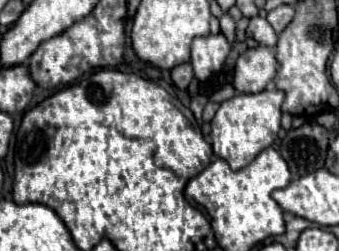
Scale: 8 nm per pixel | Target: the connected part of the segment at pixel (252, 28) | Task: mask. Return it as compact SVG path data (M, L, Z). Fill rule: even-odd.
M255 16L249 20L249 26L245 30L247 38L253 38L255 42L263 44L263 46L273 46L277 42L277 34L273 32L273 28L269 26L269 22L261 16Z

